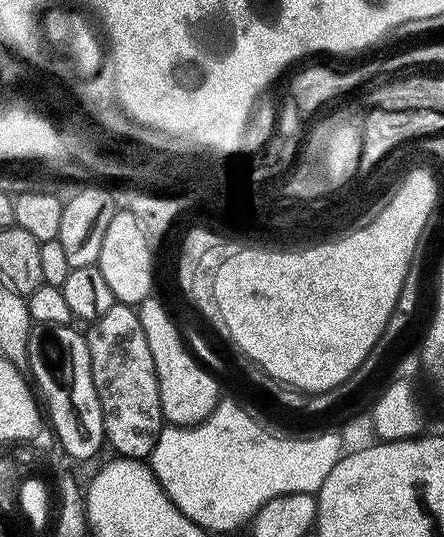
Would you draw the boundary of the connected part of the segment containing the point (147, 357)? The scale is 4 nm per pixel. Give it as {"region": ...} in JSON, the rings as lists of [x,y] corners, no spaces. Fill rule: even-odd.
{"region":[[[116,302],[114,306],[109,308],[108,313],[103,314],[101,319],[92,321],[88,325],[88,328],[87,352],[89,357],[87,357],[87,363],[90,366],[90,373],[93,374],[92,385],[97,390],[98,401],[101,402],[104,439],[110,447],[111,445],[113,446],[116,451],[114,453],[124,459],[148,459],[151,452],[155,449],[157,438],[160,436],[165,427],[165,421],[161,410],[160,387],[157,386],[156,367],[153,366],[153,356],[149,351],[148,339],[145,338],[144,330],[141,328],[139,315],[134,310],[132,305],[120,304]]]}

